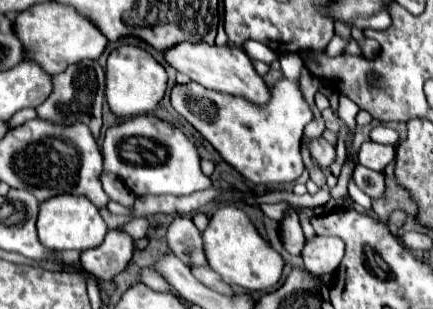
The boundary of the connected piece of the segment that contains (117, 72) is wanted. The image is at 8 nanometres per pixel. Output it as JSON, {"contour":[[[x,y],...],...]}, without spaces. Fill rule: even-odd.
{"contour":[[[124,44],[114,48],[114,52],[110,52],[108,56],[106,98],[112,112],[118,116],[136,116],[136,114],[152,112],[166,92],[166,82],[168,82],[168,74],[164,66],[140,46]]]}

